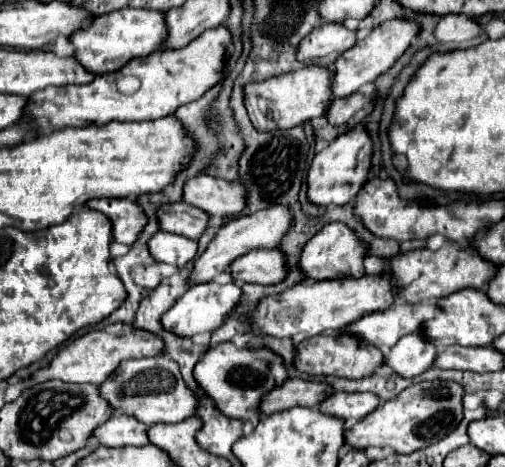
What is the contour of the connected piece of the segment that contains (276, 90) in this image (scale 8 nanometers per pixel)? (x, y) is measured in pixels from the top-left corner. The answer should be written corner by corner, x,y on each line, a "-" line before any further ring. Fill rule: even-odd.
302,66
280,78
268,78
264,82
252,82
244,88
244,104
248,108
250,120
256,130
276,130
276,128
294,128
312,118
326,114
330,98
330,74
332,70
324,66

